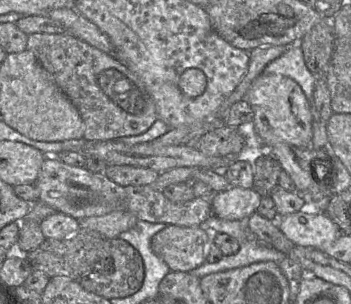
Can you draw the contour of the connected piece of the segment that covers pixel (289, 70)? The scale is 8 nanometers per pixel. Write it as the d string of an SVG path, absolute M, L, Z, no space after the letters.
M292 44L277 59L270 62L264 69L263 75L278 74L289 77L296 81L304 91L313 114L313 91L316 83L316 78L309 71L305 64L303 52L299 44Z

